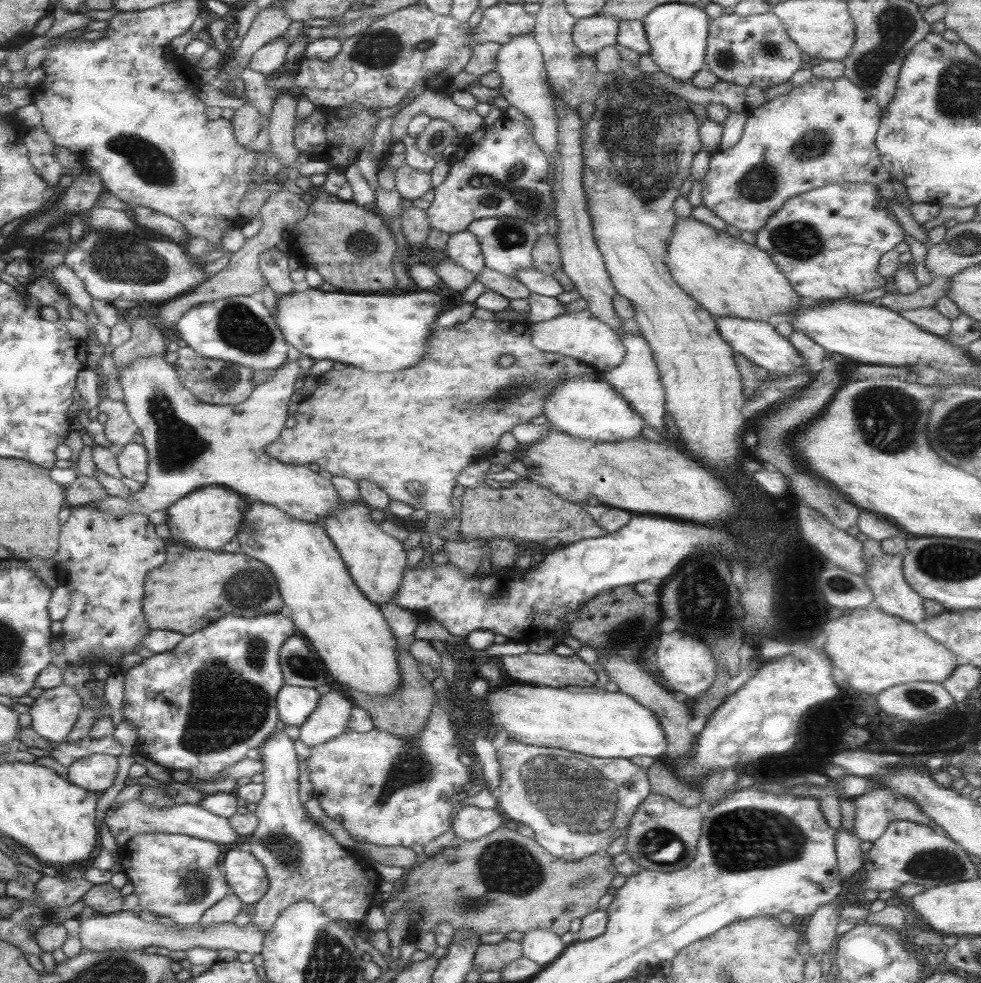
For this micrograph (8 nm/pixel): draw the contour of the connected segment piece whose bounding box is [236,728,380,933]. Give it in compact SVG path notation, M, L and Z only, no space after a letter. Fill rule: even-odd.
M279 728L257 748L263 776L262 797L256 802L254 832L237 845L251 853L264 868L268 887L253 906L250 924L267 933L275 919L290 904L305 899L319 907L325 916L343 920L350 927L363 919L377 901L379 876L370 859L338 845L331 835L317 826L297 797L297 760L293 741Z

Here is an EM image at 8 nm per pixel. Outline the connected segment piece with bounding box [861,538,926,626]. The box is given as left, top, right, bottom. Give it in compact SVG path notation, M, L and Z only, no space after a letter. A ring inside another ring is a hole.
M861 538L863 562L866 569L862 574L867 589L871 591L872 606L901 620L917 625L926 614L924 613L924 600L921 599L908 585L902 573L902 554L888 555L880 549L880 542L867 538Z

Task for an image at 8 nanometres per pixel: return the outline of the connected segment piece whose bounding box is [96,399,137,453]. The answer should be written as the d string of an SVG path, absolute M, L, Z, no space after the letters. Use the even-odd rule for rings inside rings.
M103 400L103 402L99 401L96 406L98 412L103 412L107 416L107 420L102 424L103 434L115 453L119 453L123 446L131 443L137 427L128 417L124 403L121 401Z

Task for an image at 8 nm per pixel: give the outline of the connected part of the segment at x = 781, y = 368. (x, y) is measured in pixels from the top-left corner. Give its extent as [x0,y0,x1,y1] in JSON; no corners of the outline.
[713,316,804,377]

